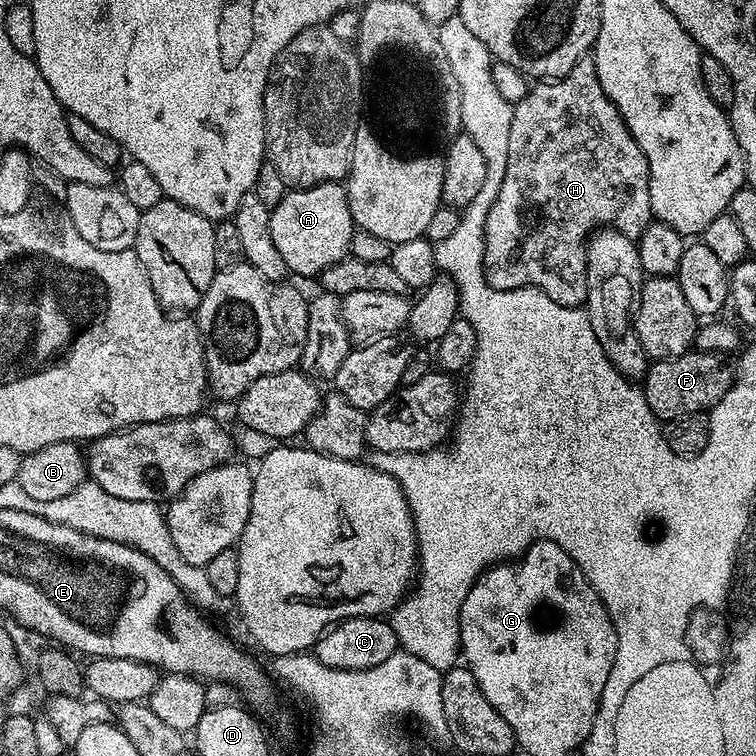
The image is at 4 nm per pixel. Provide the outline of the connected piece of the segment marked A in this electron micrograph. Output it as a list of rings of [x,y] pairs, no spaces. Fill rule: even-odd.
[[[333,182],[331,184],[315,184],[309,188],[297,188],[290,190],[282,198],[282,202],[278,202],[278,206],[272,209],[272,217],[270,218],[270,235],[274,238],[274,246],[278,246],[279,252],[282,254],[282,259],[285,260],[289,273],[300,276],[312,276],[312,278],[319,277],[322,270],[326,270],[330,266],[334,266],[340,260],[345,259],[349,255],[352,246],[352,234],[354,225],[352,222],[352,215],[350,214],[350,206],[348,205],[348,189],[343,183]]]

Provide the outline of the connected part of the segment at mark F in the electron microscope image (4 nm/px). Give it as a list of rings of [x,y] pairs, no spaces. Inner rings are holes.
[[[690,350],[678,358],[649,363],[642,387],[652,413],[662,422],[684,416],[687,412],[707,413],[731,390],[734,383],[733,365],[731,368],[724,360],[727,359],[715,352]]]

